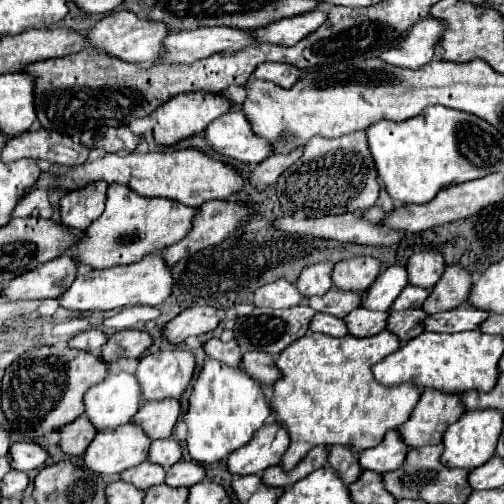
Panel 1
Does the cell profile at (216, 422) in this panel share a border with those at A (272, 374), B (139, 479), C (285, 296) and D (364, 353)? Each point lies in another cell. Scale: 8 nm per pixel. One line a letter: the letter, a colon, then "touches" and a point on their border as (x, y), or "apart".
A: touches (251, 376)
B: apart
C: apart
D: touches (270, 410)

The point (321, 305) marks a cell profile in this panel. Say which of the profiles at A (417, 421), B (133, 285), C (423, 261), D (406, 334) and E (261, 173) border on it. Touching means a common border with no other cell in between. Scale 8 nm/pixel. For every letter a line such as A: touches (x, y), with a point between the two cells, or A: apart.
A: apart
B: apart
C: apart
D: apart
E: apart

